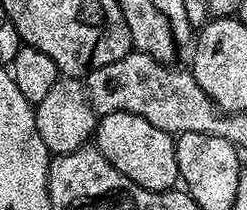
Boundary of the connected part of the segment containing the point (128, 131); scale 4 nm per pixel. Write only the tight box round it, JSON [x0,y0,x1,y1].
[95,112,178,192]

